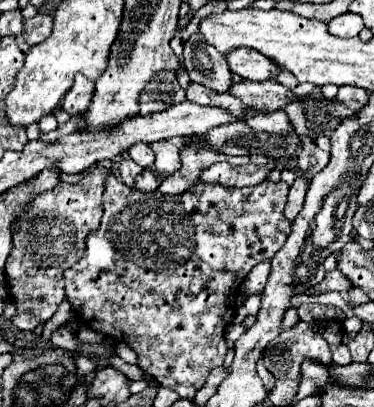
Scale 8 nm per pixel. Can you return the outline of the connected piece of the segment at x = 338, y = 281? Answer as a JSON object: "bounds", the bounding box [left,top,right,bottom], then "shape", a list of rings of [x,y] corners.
{"bounds":[314,270,352,294],"shape":[[[332,270],[332,272],[326,272],[326,278],[314,286],[314,294],[320,294],[320,292],[328,292],[328,290],[348,290],[352,284],[348,282],[348,278],[344,278],[344,274],[340,274],[340,270]]]}

